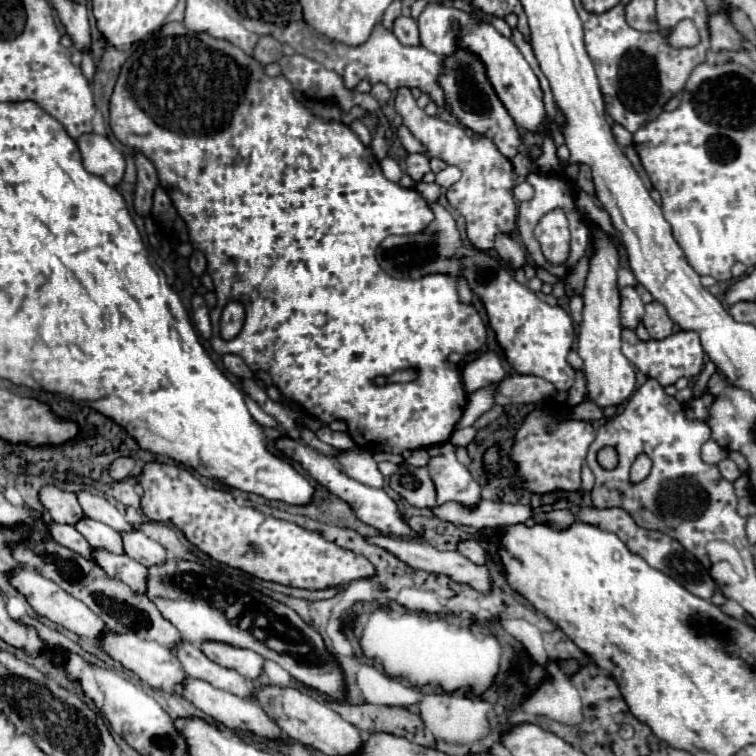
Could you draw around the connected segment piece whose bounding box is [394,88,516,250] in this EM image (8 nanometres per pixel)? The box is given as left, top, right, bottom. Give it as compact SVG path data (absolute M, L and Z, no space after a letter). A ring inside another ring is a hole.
M400 88L398 90L394 106L396 106L396 112L402 116L402 124L414 134L416 140L420 140L424 144L428 158L440 158L446 164L454 164L456 168L460 168L462 178L446 190L446 198L448 198L450 206L464 216L464 220L466 220L466 234L468 234L470 242L478 250L490 250L494 246L494 240L496 240L498 234L514 232L516 230L516 202L514 202L514 196L512 196L512 188L514 188L512 174L514 174L514 168L512 168L510 160L506 156L502 156L498 152L498 148L488 138L478 138L476 142L472 142L466 136L466 130L460 126L459 122L453 120L448 112L445 113L445 117L439 115L428 116L424 110L420 110L416 106L416 100L410 94L408 88Z

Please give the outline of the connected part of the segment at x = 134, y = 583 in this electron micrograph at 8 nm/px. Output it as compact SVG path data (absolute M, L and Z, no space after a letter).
M94 550L96 564L108 574L122 580L126 586L134 588L134 592L146 594L146 566L138 564L126 554L110 554L106 550Z

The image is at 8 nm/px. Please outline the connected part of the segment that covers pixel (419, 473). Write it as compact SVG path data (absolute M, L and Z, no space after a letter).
M404 460L398 462L398 470L388 478L390 488L398 492L410 506L416 508L434 508L436 506L436 490L428 468L412 466Z

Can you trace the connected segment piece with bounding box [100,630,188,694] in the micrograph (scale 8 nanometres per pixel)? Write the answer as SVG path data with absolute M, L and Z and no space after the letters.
M108 630L100 642L100 648L106 650L114 660L122 662L124 668L128 668L130 672L134 672L142 682L146 682L152 688L164 690L164 692L174 692L174 694L182 694L182 680L188 678L188 674L184 672L182 664L178 664L178 658L164 646L160 646L158 642L150 642L150 640L142 640L138 638L134 632L128 634L118 634L114 630Z

